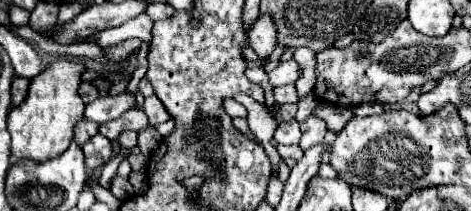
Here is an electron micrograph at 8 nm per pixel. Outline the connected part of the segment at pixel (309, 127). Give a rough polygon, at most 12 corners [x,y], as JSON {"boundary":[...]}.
{"boundary":[[308,117],[300,123],[300,147],[306,151],[324,143],[328,133],[322,119]]}

